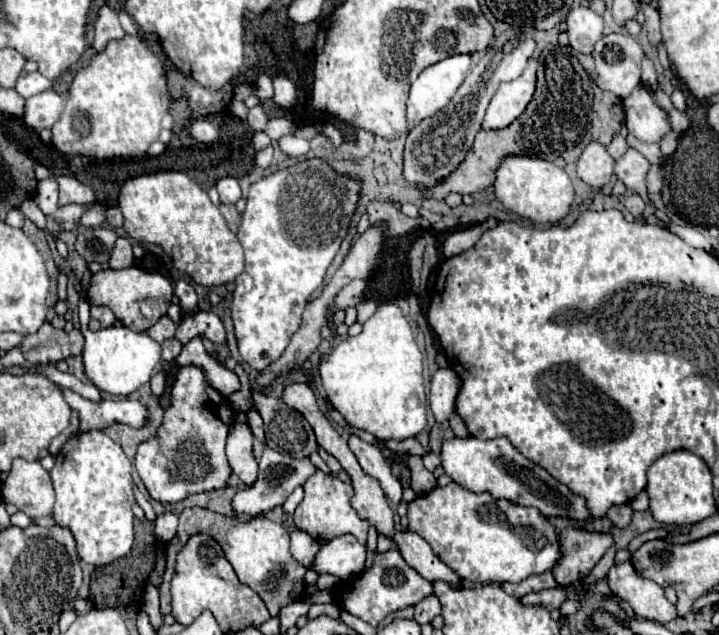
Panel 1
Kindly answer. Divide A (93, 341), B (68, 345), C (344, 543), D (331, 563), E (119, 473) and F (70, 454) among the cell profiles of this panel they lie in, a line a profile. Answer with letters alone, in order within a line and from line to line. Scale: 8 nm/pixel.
A
B
C D
E F

